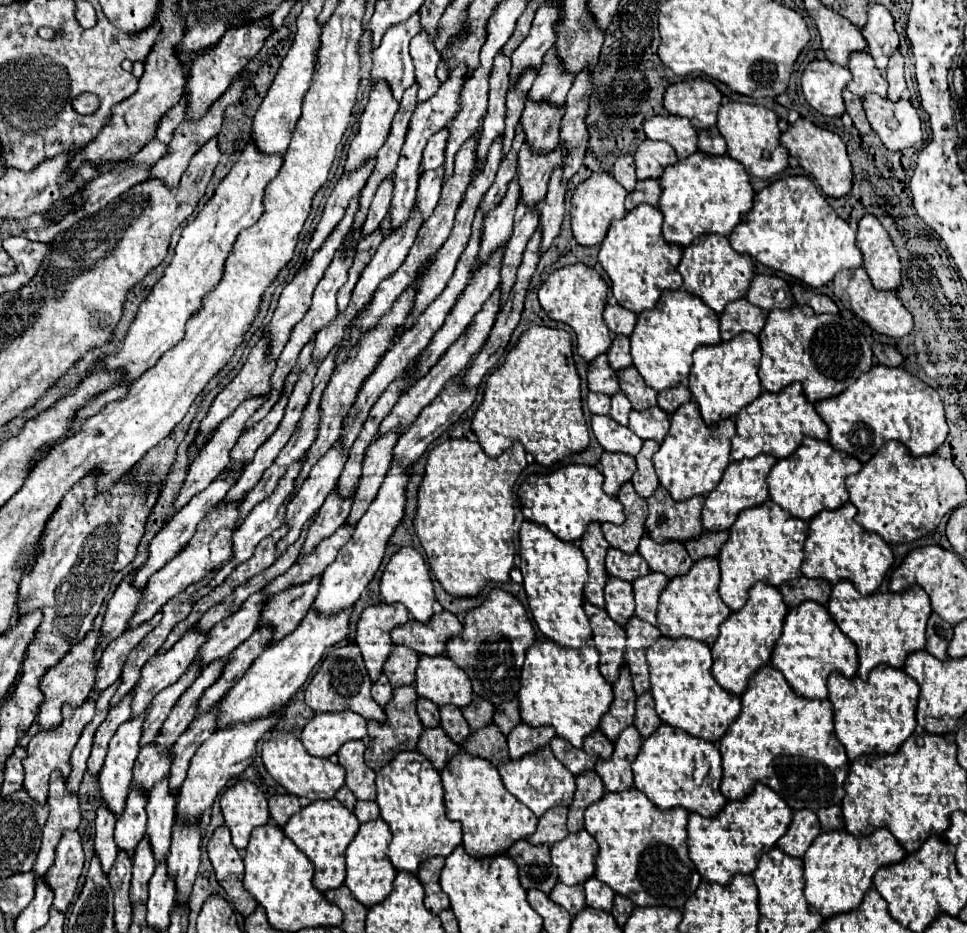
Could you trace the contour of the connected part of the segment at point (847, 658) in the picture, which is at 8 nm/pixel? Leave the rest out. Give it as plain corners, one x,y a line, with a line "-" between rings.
803,602
799,608
789,610
783,626
783,636
777,640
773,648
771,666
777,668
785,680
789,682
791,690
803,698
817,698
827,700
827,678
833,672
843,674
845,678
853,678
857,674
857,648
851,644
825,606

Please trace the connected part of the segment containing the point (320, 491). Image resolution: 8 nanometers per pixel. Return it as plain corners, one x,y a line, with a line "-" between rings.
339,440
339,442
335,442
335,444
325,452
325,456
311,468
307,480
303,482
303,486
299,488
299,492
293,496
293,500
287,504
285,524
289,524
289,532
287,532
287,536
285,536
283,540
279,540
279,544
277,544
277,552
279,552
279,554
285,552
287,546
291,546
291,544
299,538
299,532
301,532
303,524
323,506
327,494
333,490
333,486
337,484
337,480
339,480
339,476
341,476
341,470
343,470
343,464
345,464
345,462
347,462
347,450
341,446
341,440

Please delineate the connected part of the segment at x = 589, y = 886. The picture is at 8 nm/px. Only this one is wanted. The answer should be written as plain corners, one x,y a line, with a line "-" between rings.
589,878
589,880
587,880
583,886
585,886
587,906
589,906
589,908
611,912
615,892
611,892
611,888
607,888
607,884
599,882
597,878

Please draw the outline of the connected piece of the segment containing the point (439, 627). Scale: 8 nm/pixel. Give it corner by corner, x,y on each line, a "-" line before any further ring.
451,612
435,614
429,624
421,622
407,622
403,626
397,626
391,632
393,644
403,644
417,654
423,656
441,656
445,654
447,640
459,636
463,632
461,622

